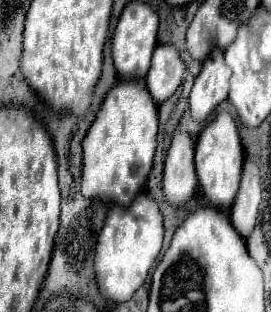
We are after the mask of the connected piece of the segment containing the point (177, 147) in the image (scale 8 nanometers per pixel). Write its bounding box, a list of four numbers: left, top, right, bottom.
[163,128,197,206]

